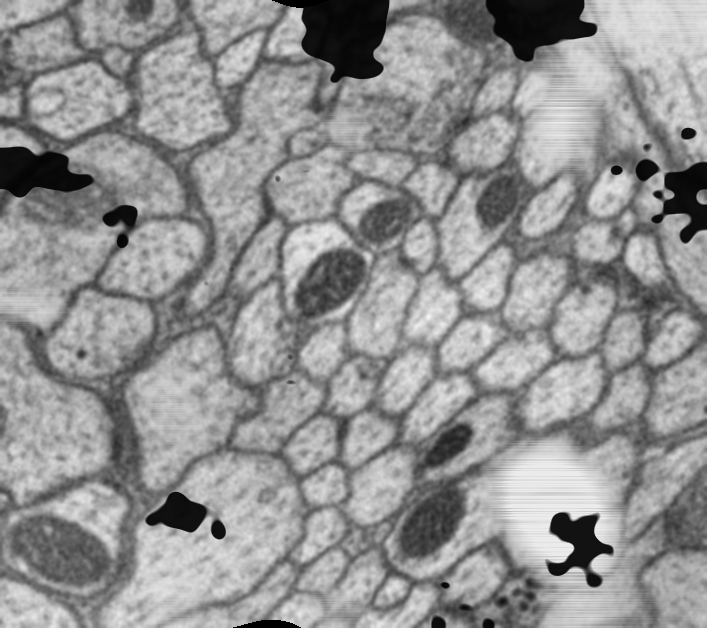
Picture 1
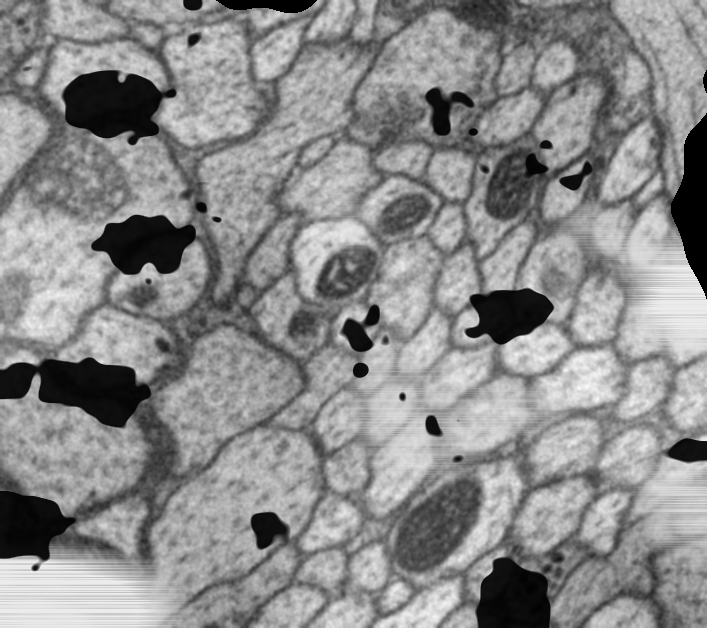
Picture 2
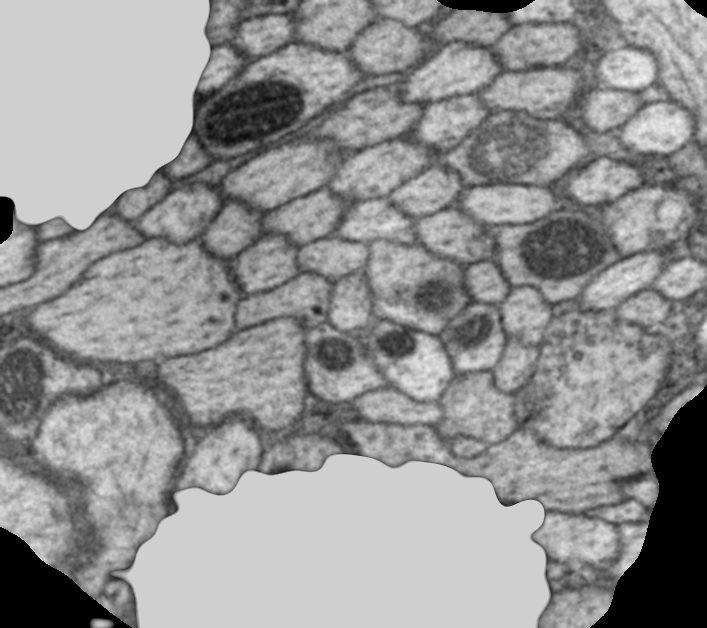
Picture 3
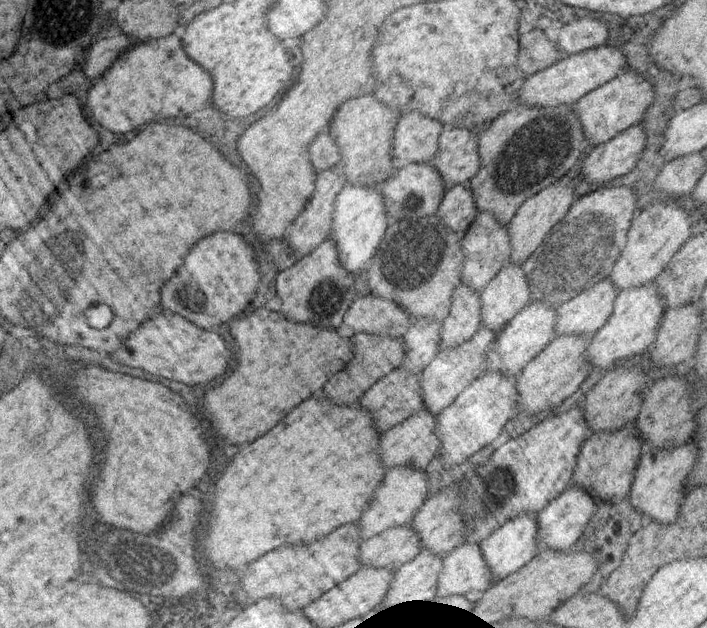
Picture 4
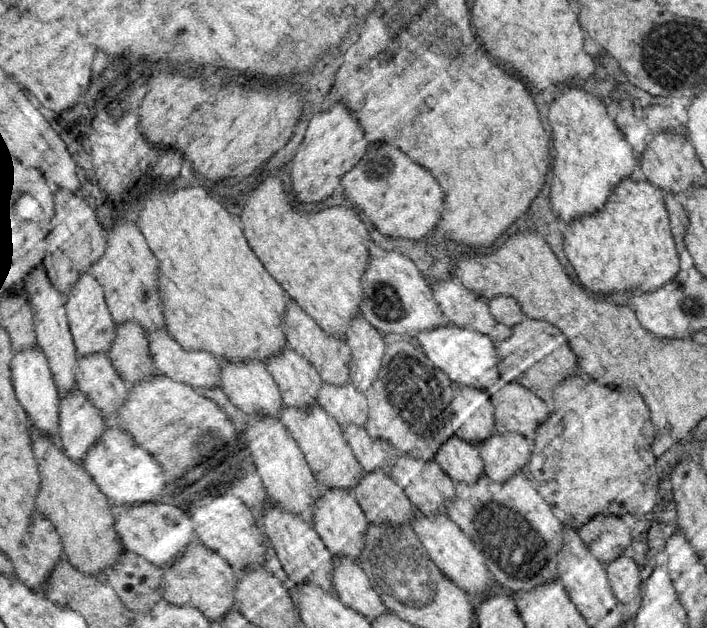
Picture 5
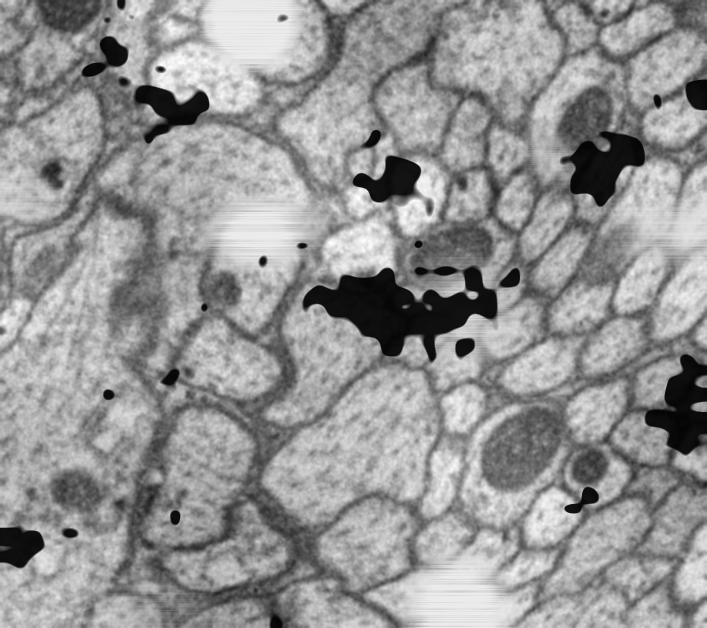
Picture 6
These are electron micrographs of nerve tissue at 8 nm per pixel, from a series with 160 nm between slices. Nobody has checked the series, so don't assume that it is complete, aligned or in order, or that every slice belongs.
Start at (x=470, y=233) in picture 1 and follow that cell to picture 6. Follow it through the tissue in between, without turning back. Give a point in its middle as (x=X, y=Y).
(x=585, y=102)

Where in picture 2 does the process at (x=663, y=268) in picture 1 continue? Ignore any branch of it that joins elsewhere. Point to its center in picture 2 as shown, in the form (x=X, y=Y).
(x=650, y=234)

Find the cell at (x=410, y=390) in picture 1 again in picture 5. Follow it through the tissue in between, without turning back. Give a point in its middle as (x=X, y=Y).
(x=369, y=454)

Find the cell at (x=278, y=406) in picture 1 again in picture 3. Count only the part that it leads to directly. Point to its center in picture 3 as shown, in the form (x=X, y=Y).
(x=305, y=297)

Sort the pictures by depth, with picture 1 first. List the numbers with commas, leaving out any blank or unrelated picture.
1, 2, 3, 4, 5, 6

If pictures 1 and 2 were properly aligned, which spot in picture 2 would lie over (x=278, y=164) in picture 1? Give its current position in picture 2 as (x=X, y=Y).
(x=279, y=177)

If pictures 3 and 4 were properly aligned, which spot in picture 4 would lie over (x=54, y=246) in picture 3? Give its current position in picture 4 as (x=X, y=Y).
(x=274, y=611)

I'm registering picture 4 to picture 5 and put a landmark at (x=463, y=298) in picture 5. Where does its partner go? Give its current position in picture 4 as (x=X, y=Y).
(x=327, y=200)

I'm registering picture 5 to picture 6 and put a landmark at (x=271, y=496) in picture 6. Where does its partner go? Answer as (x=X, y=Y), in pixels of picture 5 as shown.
(x=183, y=220)

